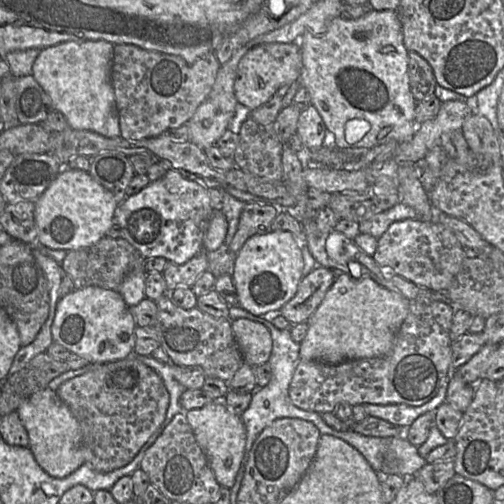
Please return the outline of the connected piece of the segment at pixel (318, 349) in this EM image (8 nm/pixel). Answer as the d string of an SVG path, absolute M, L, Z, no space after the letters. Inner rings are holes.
M336 273L334 283L307 321L309 328L300 344L300 359L336 365L349 360L385 356L392 350L395 335L409 311L410 300L381 286L372 278L354 279L346 273Z

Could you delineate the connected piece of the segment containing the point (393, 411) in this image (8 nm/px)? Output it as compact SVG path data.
M448 373L441 381L437 394L427 403L421 406L410 406L407 404L377 405L365 403L364 408L368 416L381 418L399 428L408 428L420 415L435 411L446 401L448 389Z

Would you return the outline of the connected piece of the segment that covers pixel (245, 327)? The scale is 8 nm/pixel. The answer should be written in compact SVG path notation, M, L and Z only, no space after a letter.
M238 318L232 321L232 330L245 363L256 367L269 361L273 340L264 324Z

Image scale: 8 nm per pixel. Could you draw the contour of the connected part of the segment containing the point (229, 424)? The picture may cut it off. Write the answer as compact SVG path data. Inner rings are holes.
M215 400L202 408L188 410L185 416L217 482L230 489L236 481L246 446L246 429L241 415L234 413L222 401Z

